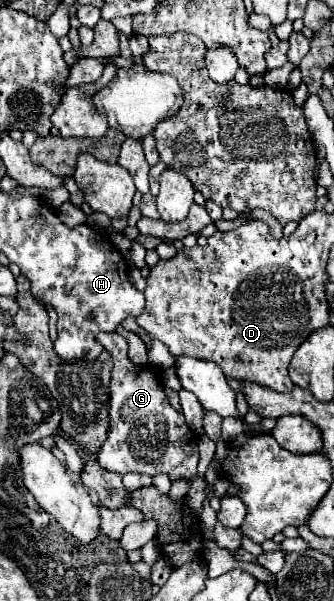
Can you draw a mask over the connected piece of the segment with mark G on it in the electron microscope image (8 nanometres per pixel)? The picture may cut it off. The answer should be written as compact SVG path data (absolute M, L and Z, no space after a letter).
M100 333L98 341L108 345L110 355L116 357L116 365L110 379L110 401L108 401L108 433L102 447L96 451L94 459L106 471L120 475L126 473L146 473L158 475L166 473L170 481L186 479L192 483L198 467L198 441L192 429L186 425L184 415L178 413L166 399L160 381L146 367L132 365L126 357L126 339L118 333Z

